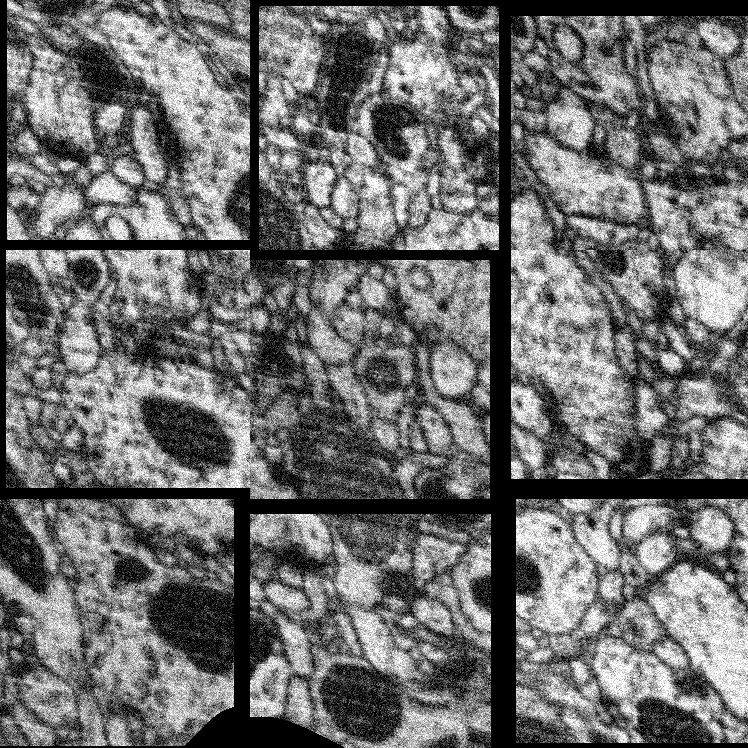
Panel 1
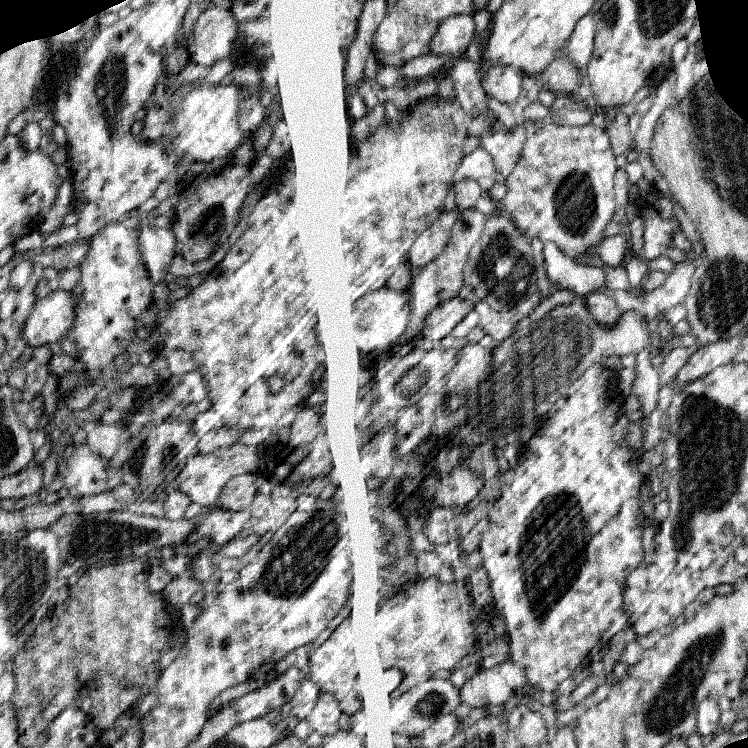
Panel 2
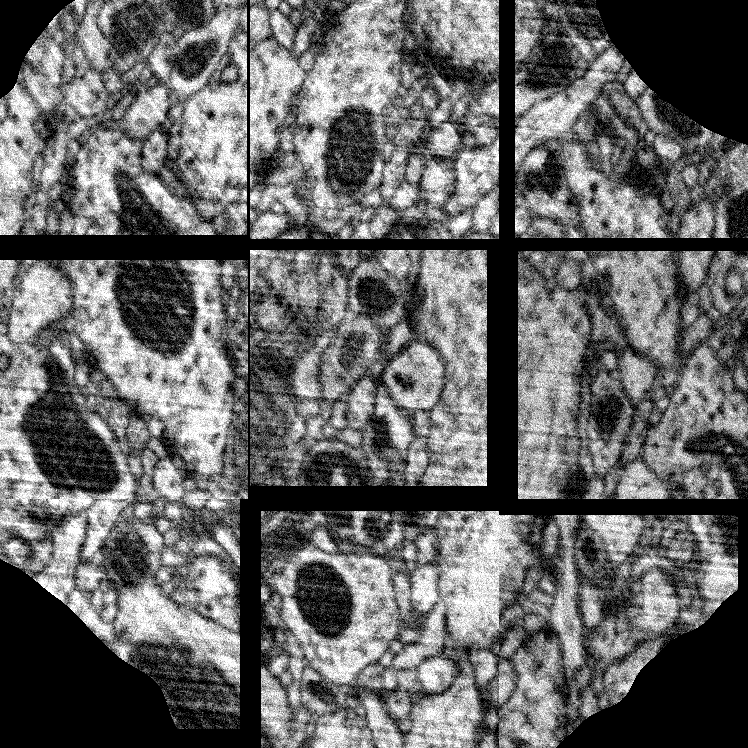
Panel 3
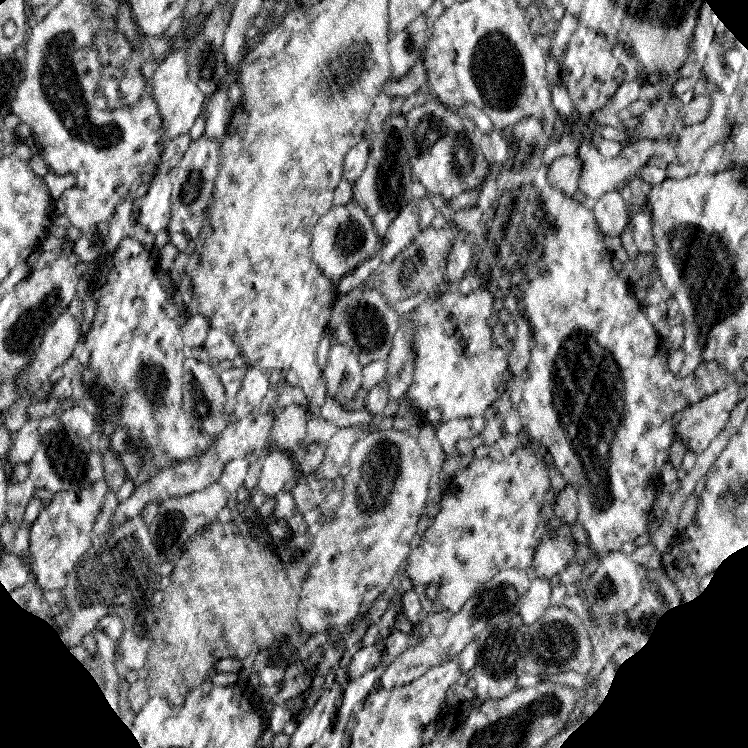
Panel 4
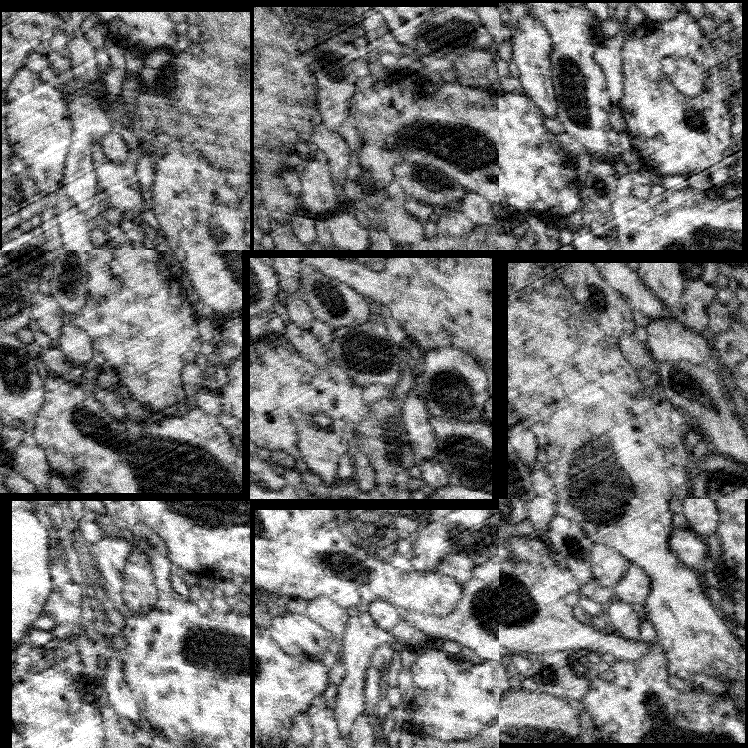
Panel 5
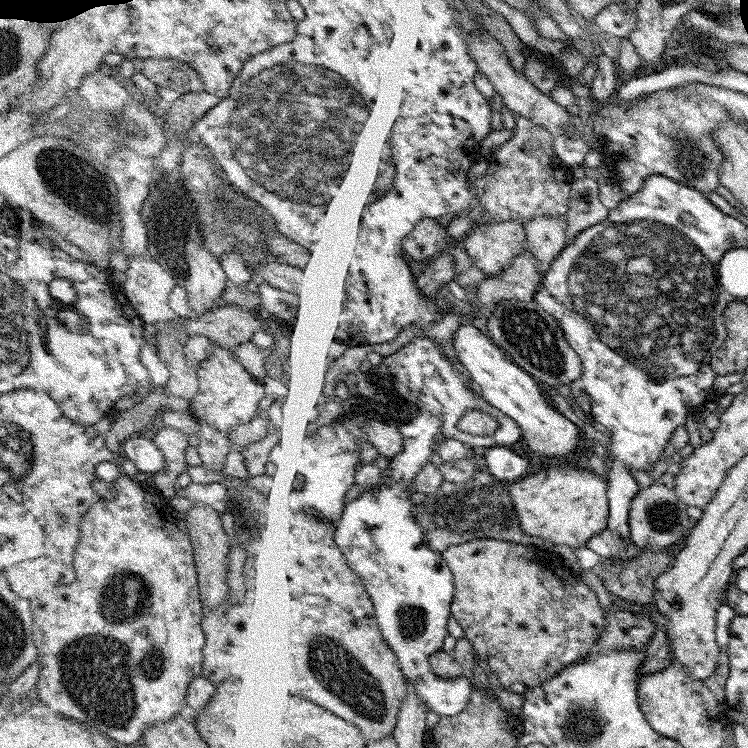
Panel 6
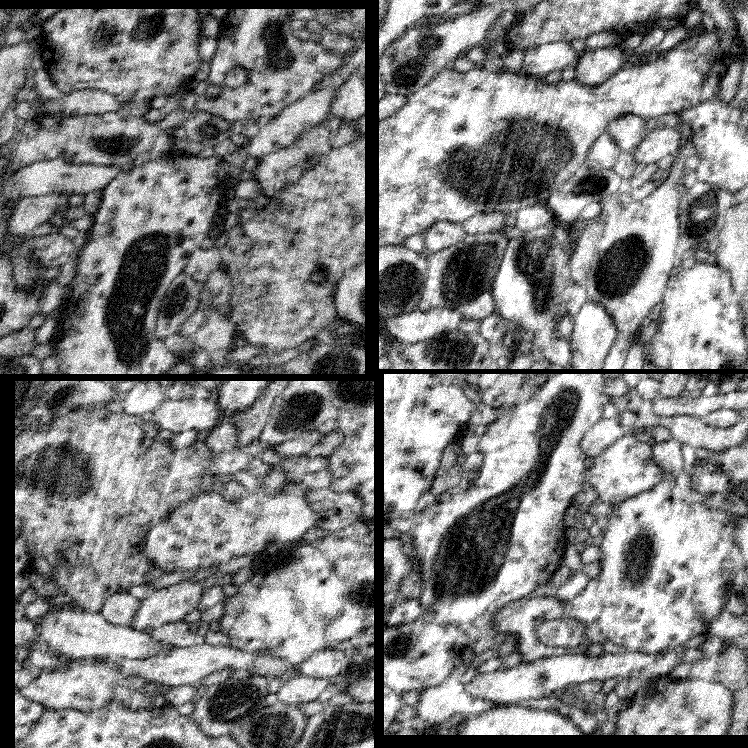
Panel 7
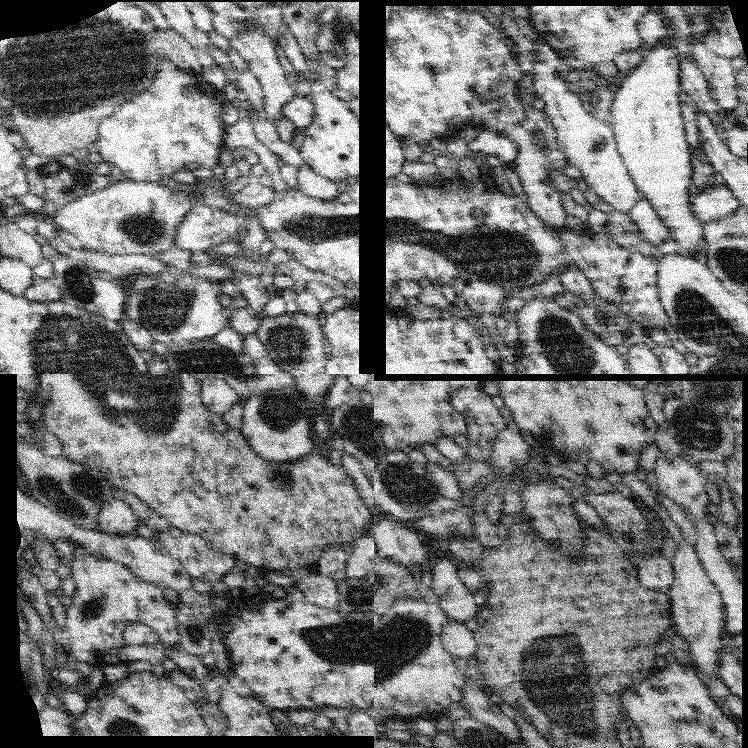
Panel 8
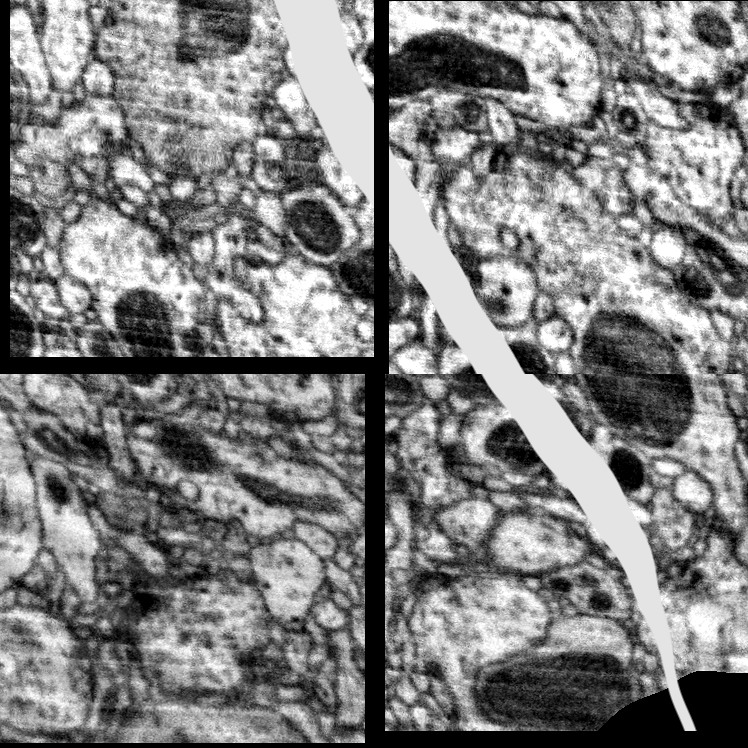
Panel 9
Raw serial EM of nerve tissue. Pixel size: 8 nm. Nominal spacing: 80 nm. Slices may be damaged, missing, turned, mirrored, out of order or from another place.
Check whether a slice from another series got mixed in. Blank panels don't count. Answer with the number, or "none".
6

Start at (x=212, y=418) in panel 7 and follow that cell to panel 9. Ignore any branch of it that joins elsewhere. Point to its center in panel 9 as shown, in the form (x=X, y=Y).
(x=289, y=95)

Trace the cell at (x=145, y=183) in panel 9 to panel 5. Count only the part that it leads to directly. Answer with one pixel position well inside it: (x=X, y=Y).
(x=120, y=181)

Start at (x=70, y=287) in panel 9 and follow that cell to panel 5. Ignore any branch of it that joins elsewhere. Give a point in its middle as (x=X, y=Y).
(x=76, y=343)

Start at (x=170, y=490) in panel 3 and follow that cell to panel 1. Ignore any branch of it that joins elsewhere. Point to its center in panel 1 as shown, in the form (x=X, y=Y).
(x=286, y=598)

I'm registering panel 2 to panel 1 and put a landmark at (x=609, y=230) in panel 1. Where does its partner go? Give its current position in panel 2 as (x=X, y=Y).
(x=153, y=245)

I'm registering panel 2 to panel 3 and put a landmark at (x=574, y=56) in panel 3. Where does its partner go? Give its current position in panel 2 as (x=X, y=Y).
(x=64, y=537)

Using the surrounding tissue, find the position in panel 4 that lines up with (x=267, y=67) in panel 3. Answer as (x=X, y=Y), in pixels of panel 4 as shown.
(x=439, y=579)

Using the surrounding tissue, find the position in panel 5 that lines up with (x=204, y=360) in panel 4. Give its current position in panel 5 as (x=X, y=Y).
(x=448, y=203)

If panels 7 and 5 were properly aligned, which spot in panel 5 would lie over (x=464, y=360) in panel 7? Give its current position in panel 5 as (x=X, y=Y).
(x=386, y=466)

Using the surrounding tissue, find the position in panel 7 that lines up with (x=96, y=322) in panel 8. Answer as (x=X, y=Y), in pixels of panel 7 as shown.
(x=552, y=186)

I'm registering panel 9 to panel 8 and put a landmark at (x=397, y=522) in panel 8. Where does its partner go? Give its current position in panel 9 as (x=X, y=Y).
(x=335, y=195)

